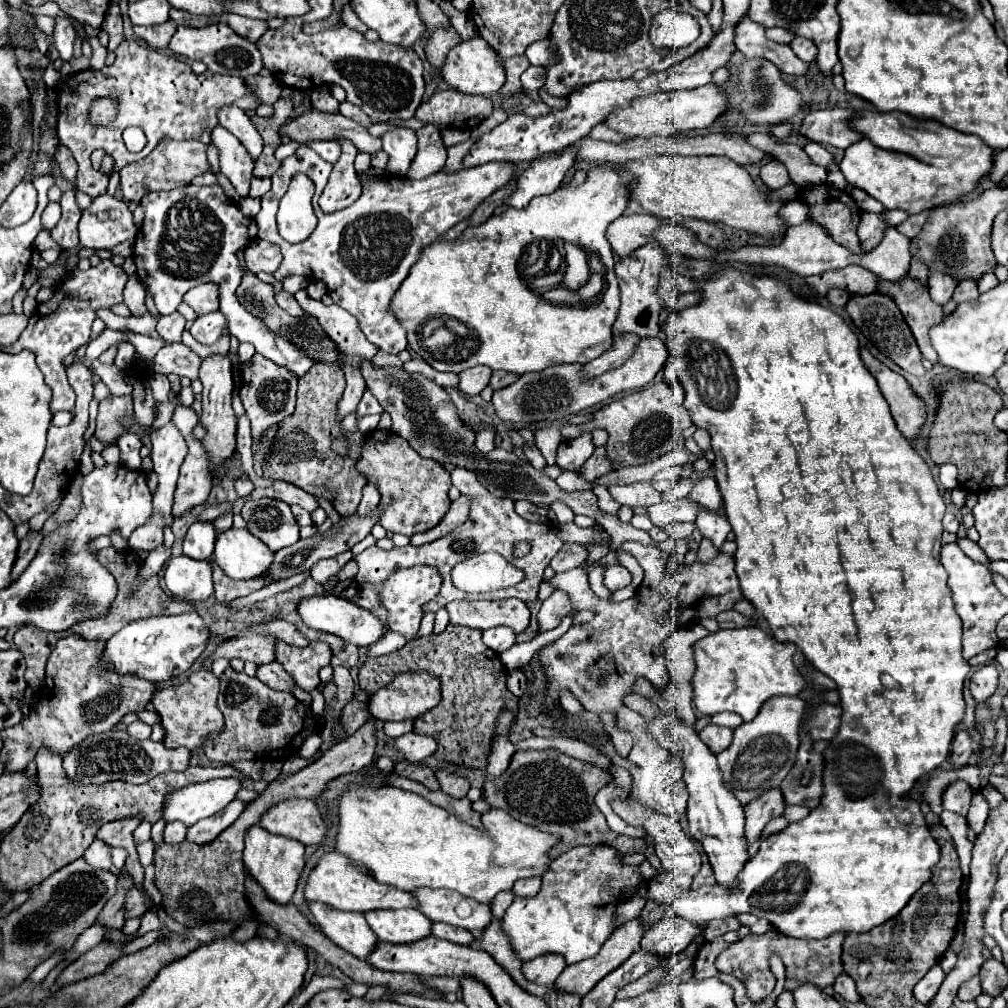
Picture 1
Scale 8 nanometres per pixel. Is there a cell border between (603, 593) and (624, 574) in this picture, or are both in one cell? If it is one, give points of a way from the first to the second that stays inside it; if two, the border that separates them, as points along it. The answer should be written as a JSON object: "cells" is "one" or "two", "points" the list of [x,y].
{"cells":"two","points":[[605,566],[603,572],[603,584],[612,592]]}

